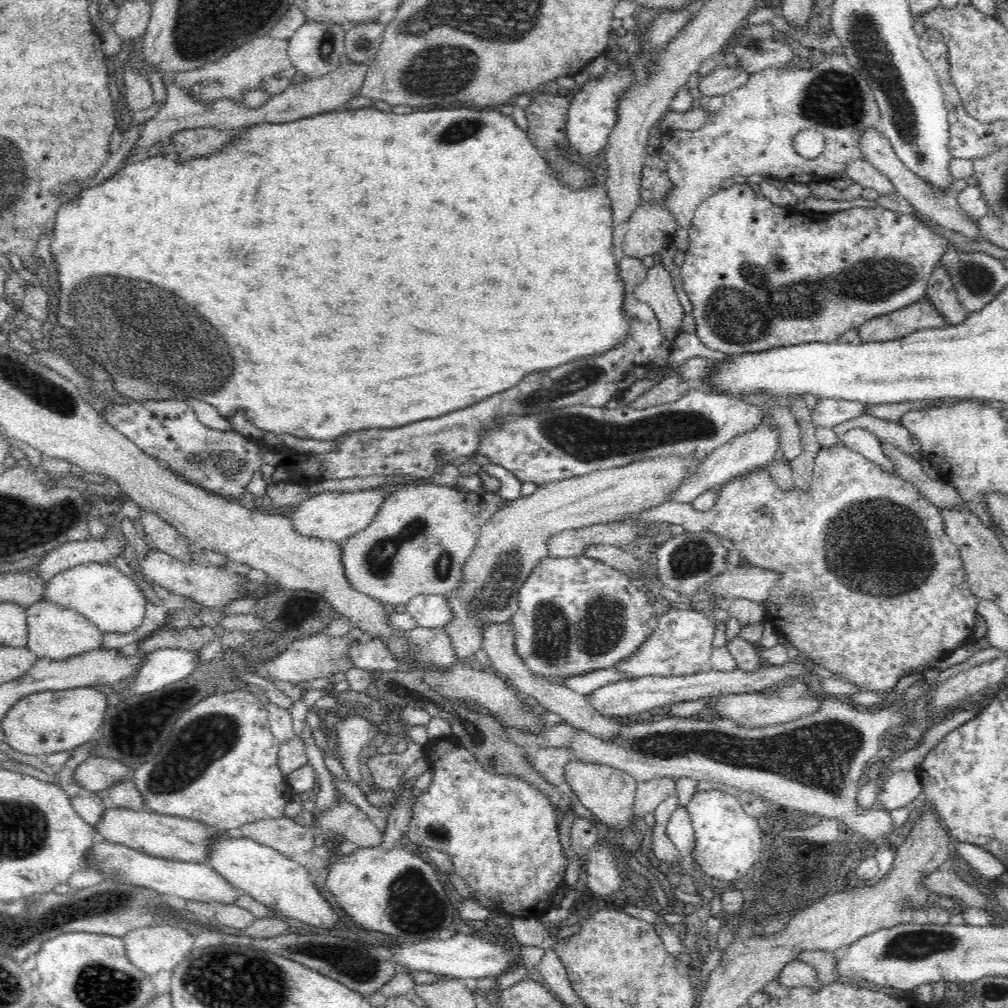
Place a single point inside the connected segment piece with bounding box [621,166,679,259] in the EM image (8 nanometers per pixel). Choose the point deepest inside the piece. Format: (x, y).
(652, 226)

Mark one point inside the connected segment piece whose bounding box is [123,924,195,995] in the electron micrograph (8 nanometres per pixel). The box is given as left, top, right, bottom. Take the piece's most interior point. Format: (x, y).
(156, 950)

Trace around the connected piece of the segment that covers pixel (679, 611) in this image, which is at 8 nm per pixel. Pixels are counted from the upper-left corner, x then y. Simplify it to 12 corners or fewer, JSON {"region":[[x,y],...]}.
{"region":[[670,606],[637,652],[614,665],[628,679],[696,674],[715,627]]}

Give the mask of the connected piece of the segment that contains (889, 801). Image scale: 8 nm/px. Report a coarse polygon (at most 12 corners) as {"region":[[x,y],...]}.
{"region":[[915,769],[894,772],[877,800],[892,811],[922,795]]}

